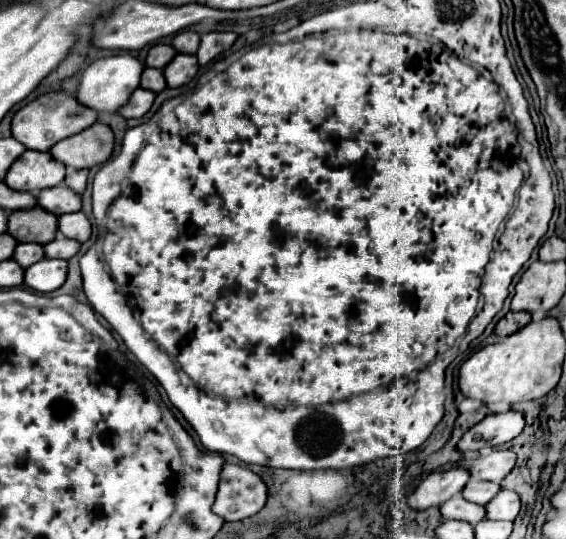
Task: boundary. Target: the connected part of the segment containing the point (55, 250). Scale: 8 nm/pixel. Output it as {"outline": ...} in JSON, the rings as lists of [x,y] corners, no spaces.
{"outline":[[[57,236],[49,244],[45,244],[45,256],[69,260],[71,256],[75,256],[79,252],[79,248],[81,248],[81,244],[77,240],[67,240],[65,236]]]}

